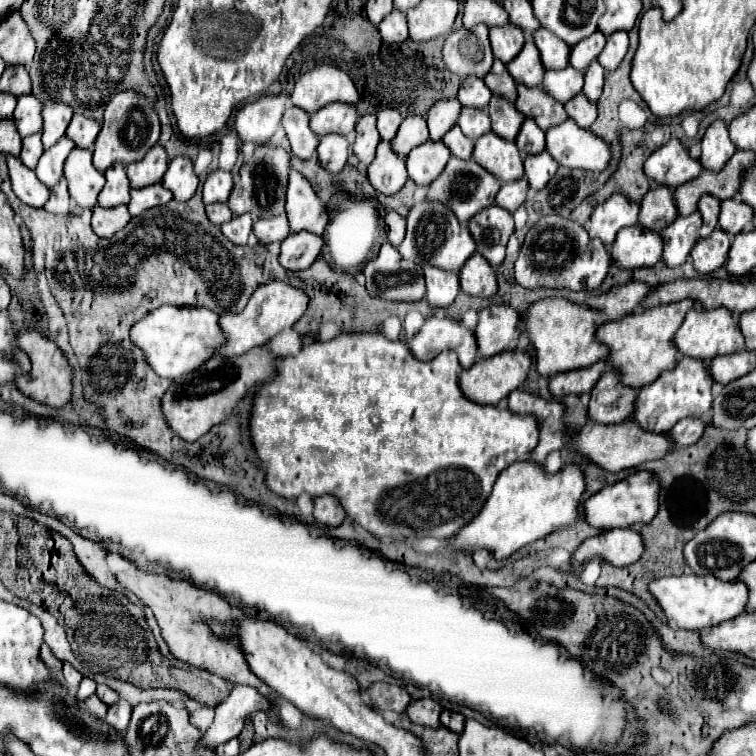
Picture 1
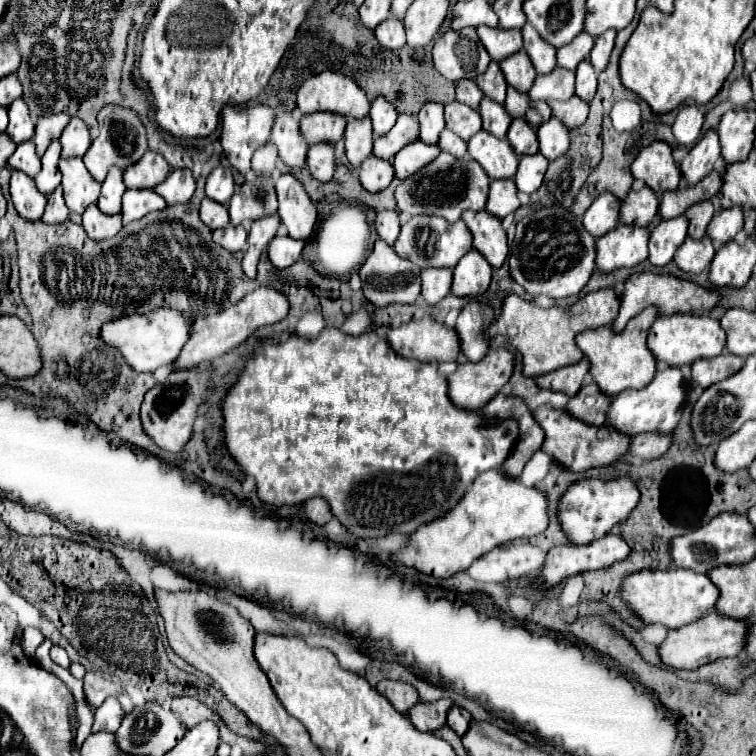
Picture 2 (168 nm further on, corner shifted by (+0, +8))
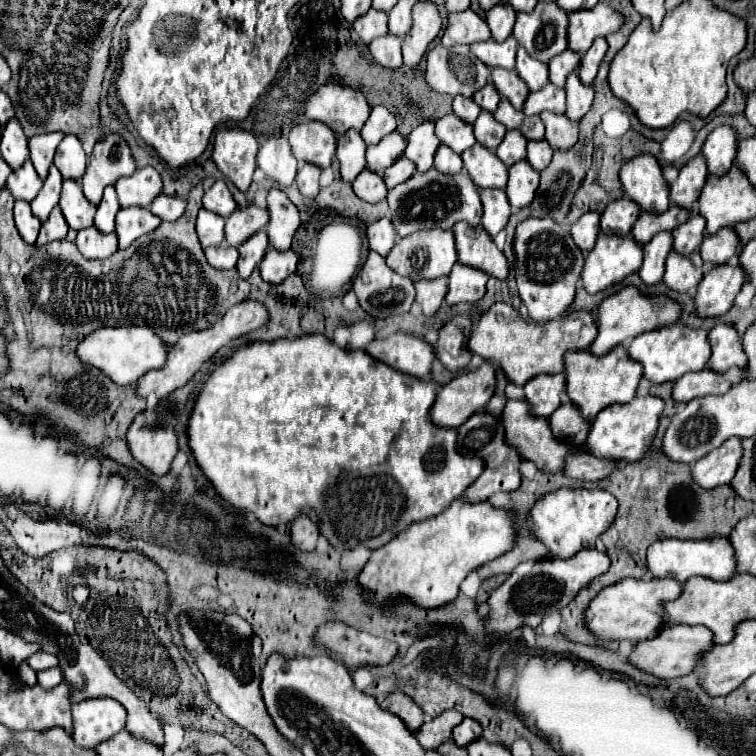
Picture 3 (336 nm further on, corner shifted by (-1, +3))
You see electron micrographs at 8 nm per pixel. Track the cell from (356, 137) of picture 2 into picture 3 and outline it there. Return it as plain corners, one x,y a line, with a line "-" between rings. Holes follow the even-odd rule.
346,131
342,137
338,137
336,143
336,159
340,161
340,177
348,183
352,183
360,171
366,167
366,143
356,131

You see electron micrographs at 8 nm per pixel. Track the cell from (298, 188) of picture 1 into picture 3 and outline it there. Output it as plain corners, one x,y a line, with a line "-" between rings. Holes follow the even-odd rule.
270,189
266,197
266,207
270,213
270,221
266,225
266,235
268,243
276,251
288,251
292,237
296,229
300,227
300,213
292,205
292,201
280,191
280,189

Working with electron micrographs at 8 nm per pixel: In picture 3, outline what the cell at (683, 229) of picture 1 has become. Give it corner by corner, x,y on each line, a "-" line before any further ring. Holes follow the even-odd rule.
668,231
654,235
654,239
642,247
644,261
638,271
642,283
656,285
658,281
662,281
664,261
666,261
666,255
670,253
670,249
672,249
672,233
668,233

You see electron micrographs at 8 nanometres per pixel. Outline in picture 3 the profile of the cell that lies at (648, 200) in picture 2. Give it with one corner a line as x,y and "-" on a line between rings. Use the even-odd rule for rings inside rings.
618,199
612,201
600,215
600,229
606,235
628,235
640,215
640,207
634,201

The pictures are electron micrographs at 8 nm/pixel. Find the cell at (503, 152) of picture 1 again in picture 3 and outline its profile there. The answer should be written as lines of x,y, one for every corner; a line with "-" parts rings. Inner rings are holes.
480,143
472,145
462,155
464,169
468,175
478,183
480,189
504,189
508,179
508,167
502,165
502,161
490,153
490,149
482,147

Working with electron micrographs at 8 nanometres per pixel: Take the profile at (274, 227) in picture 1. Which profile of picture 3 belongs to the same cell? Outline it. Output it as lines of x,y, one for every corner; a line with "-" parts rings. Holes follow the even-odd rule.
258,231
254,233
248,241
244,241
240,247
238,247
238,263
236,263
236,271
242,279
250,277
250,273
254,271
254,267
262,261
264,253
268,249
268,237
264,231

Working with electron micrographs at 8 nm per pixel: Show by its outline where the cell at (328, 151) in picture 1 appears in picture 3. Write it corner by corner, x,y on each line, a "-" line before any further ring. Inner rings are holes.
300,163
298,165
298,173
296,173
296,185
298,191
308,197
314,199
318,195
318,179
320,179
320,169
310,165
310,163

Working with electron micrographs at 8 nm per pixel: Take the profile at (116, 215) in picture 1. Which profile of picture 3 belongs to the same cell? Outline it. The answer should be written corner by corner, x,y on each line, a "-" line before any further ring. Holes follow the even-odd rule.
88,227
78,231
76,247
78,251
82,251
86,259
108,259
118,249
118,239
116,239
116,233
104,235
104,233
98,233
98,229

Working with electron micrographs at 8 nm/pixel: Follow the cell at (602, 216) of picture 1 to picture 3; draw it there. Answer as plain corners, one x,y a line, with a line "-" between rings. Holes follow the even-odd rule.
584,213
584,215
570,227
570,235
572,235
574,243
576,243
578,249
582,249
584,253
588,253
588,251
594,247
598,233
600,233
600,213

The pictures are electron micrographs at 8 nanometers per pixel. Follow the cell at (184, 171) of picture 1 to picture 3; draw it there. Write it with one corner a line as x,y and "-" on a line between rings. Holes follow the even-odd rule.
158,195
152,205
150,205
150,211
154,215
160,217
160,221
176,221
184,215
184,209
186,209
186,203
182,199
174,199
174,197
168,197
168,195

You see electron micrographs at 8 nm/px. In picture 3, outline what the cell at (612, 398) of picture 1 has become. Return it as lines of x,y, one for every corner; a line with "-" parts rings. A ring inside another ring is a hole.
562,403
550,417
550,431
554,431
554,437
564,439
572,447
582,447
586,437
588,437
588,427
590,423
582,419
580,411
572,403

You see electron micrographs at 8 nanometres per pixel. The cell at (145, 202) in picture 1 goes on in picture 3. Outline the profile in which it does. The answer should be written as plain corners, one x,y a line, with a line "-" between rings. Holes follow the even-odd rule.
142,207
120,209
116,215
118,249
126,249
134,239
154,231
158,225
160,225
160,219
156,215
150,215
148,209
142,209

